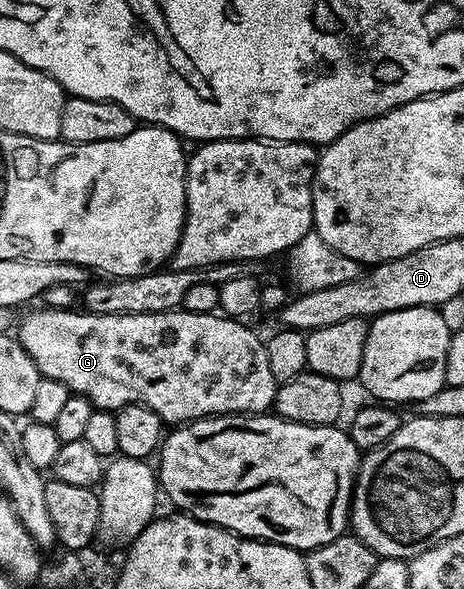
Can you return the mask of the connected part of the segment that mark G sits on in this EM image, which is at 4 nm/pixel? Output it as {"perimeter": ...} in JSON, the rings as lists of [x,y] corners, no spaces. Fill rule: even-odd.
{"perimeter":[[[41,307],[38,313],[29,313],[22,321],[20,318],[19,329],[21,325],[21,333],[19,332],[19,340],[22,347],[27,351],[27,355],[31,355],[31,359],[42,377],[55,379],[59,383],[63,383],[69,389],[70,394],[78,397],[86,397],[89,404],[98,409],[116,411],[122,409],[125,405],[146,405],[147,407],[151,407],[151,411],[155,411],[160,415],[162,422],[169,424],[170,421],[170,426],[176,427],[191,421],[198,421],[200,417],[245,415],[248,413],[261,415],[272,406],[279,383],[275,379],[275,375],[271,375],[271,366],[267,363],[265,341],[262,338],[257,338],[245,326],[248,324],[242,323],[240,320],[218,315],[216,312],[189,313],[183,307],[172,309],[169,312],[155,314],[95,314],[88,311],[77,312],[73,309]]]}

